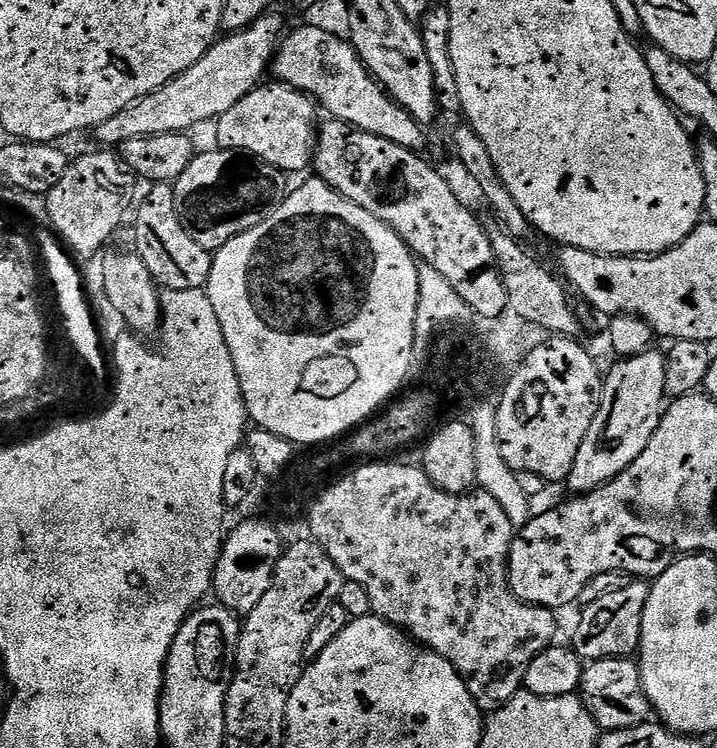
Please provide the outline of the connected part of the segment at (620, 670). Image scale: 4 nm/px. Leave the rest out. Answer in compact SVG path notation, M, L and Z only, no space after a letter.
M626 656L587 661L580 679L578 695L586 710L590 710L597 728L604 732L647 724L654 716L650 698L642 686L639 663Z

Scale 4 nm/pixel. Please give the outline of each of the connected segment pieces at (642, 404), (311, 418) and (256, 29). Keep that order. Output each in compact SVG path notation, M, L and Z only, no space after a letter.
M649 350L637 356L617 359L617 364L609 372L607 369L598 414L594 414L594 422L590 422L586 442L582 442L578 458L574 458L574 466L566 481L569 493L583 494L601 488L606 482L618 478L618 474L622 474L622 470L630 467L634 458L646 450L660 417L664 415L664 358L663 351Z
M311 179L301 188L293 187L282 206L278 206L278 210L274 210L266 222L246 230L246 234L230 238L226 246L216 249L206 285L210 306L214 306L214 314L218 314L234 370L238 374L249 421L256 428L264 428L270 434L281 436L293 446L324 444L335 436L343 437L351 433L357 426L377 415L401 391L399 388L403 386L408 371L414 368L412 350L415 346L415 314L418 311L420 264L406 242L402 242L402 238L398 238L398 234L394 234L386 222L378 222L374 214L362 210L362 206L354 206L354 202L338 194L325 180Z
M265 14L259 16L250 27L225 35L225 40L217 39L206 55L190 66L190 70L173 78L154 94L114 114L114 118L106 118L106 122L94 130L96 140L104 146L119 146L130 138L157 136L167 132L187 133L192 130L188 128L195 124L215 121L265 79L264 71L269 71L281 36L279 18L276 14Z

